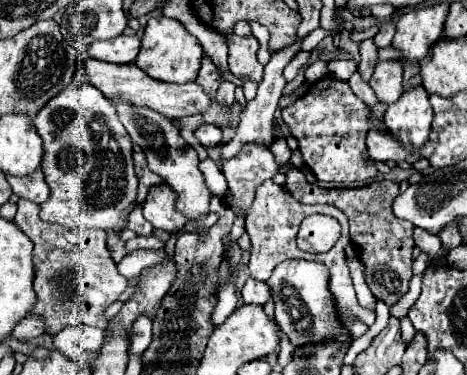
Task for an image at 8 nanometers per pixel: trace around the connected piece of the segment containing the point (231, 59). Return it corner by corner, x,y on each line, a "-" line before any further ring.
232,35
232,39
228,39
226,43
228,43
228,67
230,67
230,71
242,81
250,79
250,81
260,83
264,67
256,59
256,51
260,47
256,37
242,39
238,35

